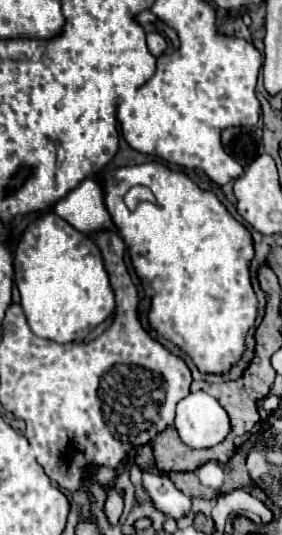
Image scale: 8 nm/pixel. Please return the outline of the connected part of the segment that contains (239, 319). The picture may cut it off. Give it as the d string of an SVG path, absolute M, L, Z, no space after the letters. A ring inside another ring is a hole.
M145 163L133 167L115 167L103 169L95 177L103 187L105 207L119 229L119 235L129 245L129 255L133 259L137 275L143 279L143 287L151 297L149 323L151 327L181 347L205 373L221 373L239 361L245 345L243 339L247 329L255 323L257 317L257 299L249 283L249 261L253 259L253 243L247 229L237 223L221 201L209 193L201 191L191 179L179 171L171 171L161 163ZM145 185L153 191L155 203L141 203L135 213L129 211L123 203L123 195L135 187Z

